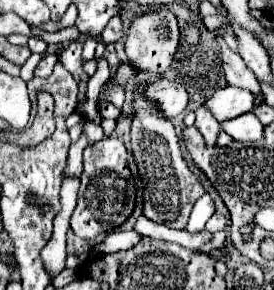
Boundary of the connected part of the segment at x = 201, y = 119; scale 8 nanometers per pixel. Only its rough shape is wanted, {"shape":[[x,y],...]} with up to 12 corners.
{"shape":[[204,105],[196,113],[194,127],[208,145],[216,145],[220,125]]}

